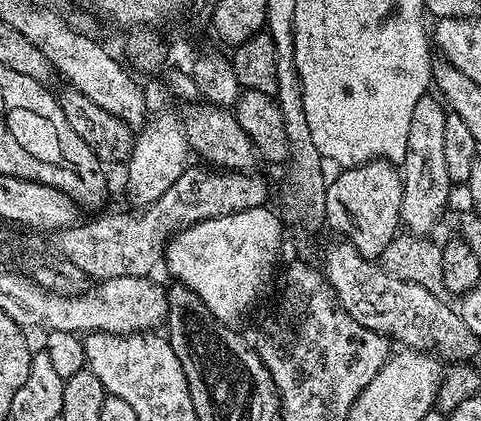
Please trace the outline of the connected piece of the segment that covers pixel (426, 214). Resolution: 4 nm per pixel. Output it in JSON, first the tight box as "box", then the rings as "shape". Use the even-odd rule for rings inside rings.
{"box":[400,93,453,237],"shape":[[[429,93],[423,95],[413,107],[401,164],[403,195],[400,222],[410,234],[422,237],[428,236],[438,223],[453,188],[445,160],[445,121],[448,114],[440,100],[432,97]]]}

